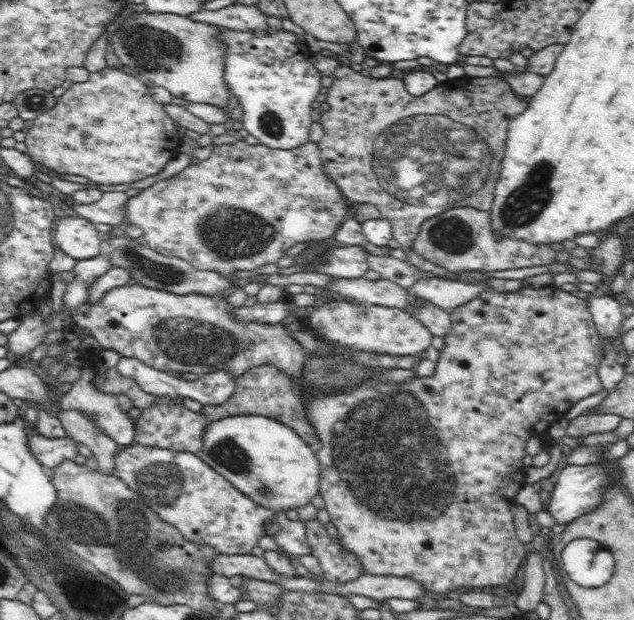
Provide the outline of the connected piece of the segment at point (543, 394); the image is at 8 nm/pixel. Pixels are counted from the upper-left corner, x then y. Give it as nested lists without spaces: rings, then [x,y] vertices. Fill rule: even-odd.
[[[141,284],[125,285],[122,287],[114,288],[113,291],[102,292],[101,298],[97,302],[88,302],[89,310],[88,314],[77,314],[72,316],[72,323],[81,329],[87,329],[90,334],[93,335],[97,342],[103,349],[115,350],[121,356],[129,356],[136,359],[145,360],[147,362],[147,354],[149,354],[149,362],[157,362],[157,354],[151,354],[155,352],[153,350],[153,342],[157,346],[157,338],[153,334],[155,326],[161,322],[161,320],[167,320],[167,318],[193,318],[193,320],[199,320],[201,327],[209,328],[223,328],[225,334],[229,334],[229,338],[239,338],[239,346],[237,346],[237,354],[239,358],[231,358],[225,362],[225,368],[229,368],[233,372],[233,376],[239,374],[239,379],[243,378],[243,375],[254,369],[271,368],[275,372],[280,372],[288,380],[291,385],[292,393],[297,391],[299,400],[303,399],[304,414],[307,415],[307,420],[312,423],[313,430],[316,431],[318,445],[316,445],[316,456],[320,461],[321,473],[320,473],[320,494],[323,497],[324,509],[327,510],[330,522],[332,522],[338,531],[339,540],[342,540],[343,548],[351,549],[354,555],[365,566],[365,572],[372,575],[383,576],[400,576],[411,577],[415,581],[420,581],[427,593],[433,597],[453,595],[454,591],[461,586],[498,586],[508,584],[516,575],[519,569],[521,560],[526,557],[525,543],[519,541],[515,535],[515,527],[513,526],[513,513],[509,506],[512,506],[511,502],[505,502],[513,496],[493,496],[491,490],[487,490],[485,486],[499,486],[499,474],[471,474],[471,472],[477,472],[477,470],[483,470],[483,466],[491,466],[495,468],[497,472],[501,474],[511,474],[511,470],[515,468],[521,468],[524,464],[521,462],[511,462],[511,460],[521,460],[523,456],[526,456],[526,442],[531,437],[540,437],[545,433],[547,427],[555,422],[558,418],[562,417],[569,409],[587,398],[587,396],[593,396],[601,392],[603,389],[602,382],[600,381],[597,369],[600,365],[602,357],[602,339],[599,336],[594,323],[593,314],[591,313],[590,304],[587,299],[577,297],[574,293],[563,291],[559,287],[549,285],[547,287],[532,288],[521,287],[518,291],[514,292],[498,292],[494,289],[487,289],[483,291],[479,296],[476,296],[473,300],[466,302],[464,305],[459,305],[456,309],[450,312],[450,318],[452,321],[452,332],[444,337],[444,347],[440,350],[440,357],[436,363],[435,373],[430,377],[417,377],[404,383],[387,383],[386,381],[378,382],[377,380],[364,380],[363,385],[350,391],[342,391],[339,393],[339,388],[332,389],[326,381],[316,381],[316,379],[308,379],[309,366],[313,363],[310,360],[310,352],[307,348],[303,348],[303,344],[299,343],[299,336],[295,336],[295,332],[292,330],[301,330],[299,323],[293,321],[286,321],[278,324],[258,324],[258,322],[239,322],[233,315],[233,308],[229,306],[226,298],[219,298],[214,296],[205,296],[200,294],[190,295],[176,295],[172,292],[165,292],[163,289],[147,288]],[[443,446],[451,452],[453,448],[459,448],[463,450],[463,470],[455,470],[453,476],[449,472],[449,464],[455,464],[453,462],[453,454],[449,454],[451,462],[445,460],[445,456],[441,454]],[[487,456],[501,456],[501,458],[495,458],[499,462],[481,462],[481,460],[487,460]],[[447,496],[453,496],[453,502],[455,500],[461,500],[461,518],[457,522],[457,530],[449,530],[449,520],[445,520],[447,512],[449,512],[449,506],[445,510],[445,514],[441,514],[441,508],[443,508],[443,502],[451,500]],[[375,512],[385,512],[389,516],[413,516],[413,518],[435,518],[435,520],[415,520],[415,522],[399,522],[399,520],[413,520],[413,518],[381,518],[377,516]]]

